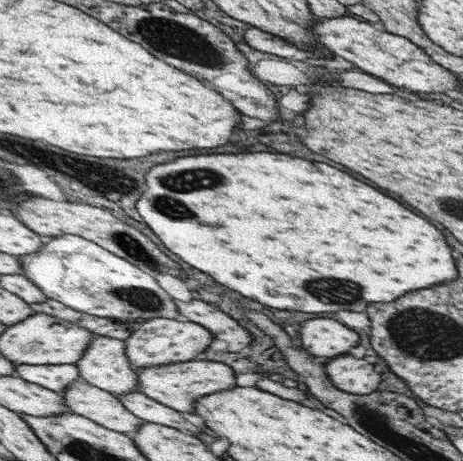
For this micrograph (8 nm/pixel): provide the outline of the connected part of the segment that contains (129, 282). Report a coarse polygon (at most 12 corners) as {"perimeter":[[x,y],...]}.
{"perimeter":[[51,237],[17,258],[72,310],[180,318],[154,277],[94,240]]}

